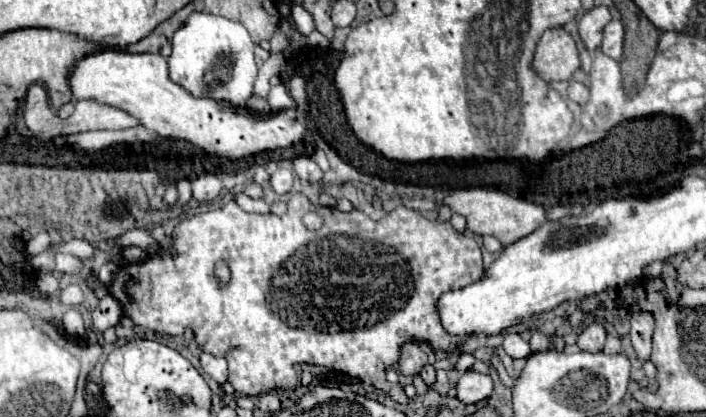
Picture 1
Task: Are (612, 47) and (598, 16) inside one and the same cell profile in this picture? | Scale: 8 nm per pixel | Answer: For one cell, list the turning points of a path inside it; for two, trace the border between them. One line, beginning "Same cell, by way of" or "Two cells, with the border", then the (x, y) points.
Two cells, with the border (599, 51), (601, 43), (603, 42), (605, 27), (609, 23), (611, 23), (611, 21), (614, 20), (616, 16)

